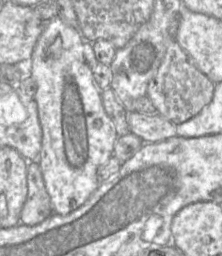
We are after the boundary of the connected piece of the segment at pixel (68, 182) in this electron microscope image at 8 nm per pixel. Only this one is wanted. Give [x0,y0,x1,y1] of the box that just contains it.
[25,16,118,215]

